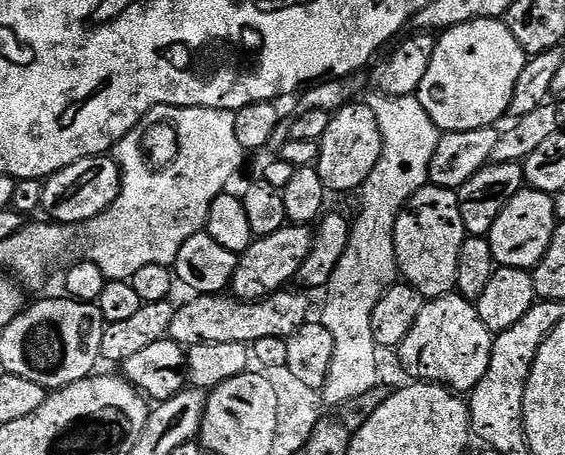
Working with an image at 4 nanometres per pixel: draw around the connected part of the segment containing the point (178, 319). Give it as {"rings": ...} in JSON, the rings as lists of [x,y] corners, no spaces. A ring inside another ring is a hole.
{"rings":[[[279,291],[261,301],[225,301],[222,295],[198,295],[187,305],[175,308],[168,322],[169,340],[183,347],[196,343],[240,343],[249,346],[260,339],[283,339],[307,324],[306,301],[298,293]]]}

